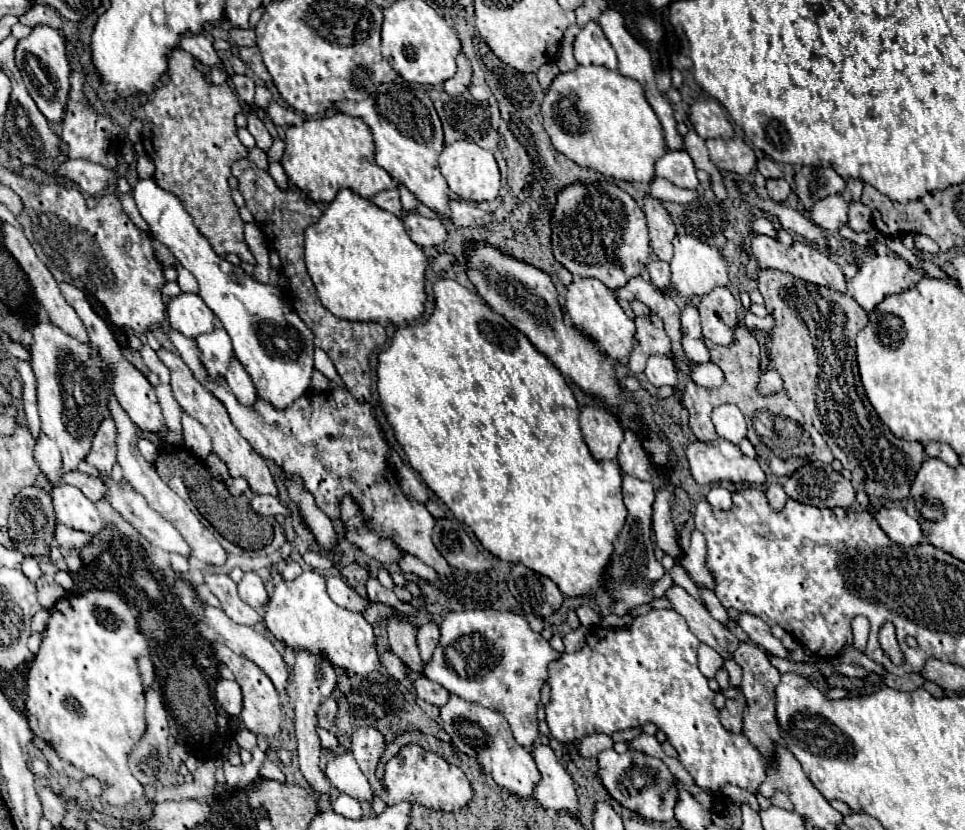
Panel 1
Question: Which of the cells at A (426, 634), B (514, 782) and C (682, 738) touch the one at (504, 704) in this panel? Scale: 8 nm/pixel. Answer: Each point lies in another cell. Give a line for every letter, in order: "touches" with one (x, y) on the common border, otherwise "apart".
A: touches (436, 646)
B: touches (496, 712)
C: touches (548, 665)

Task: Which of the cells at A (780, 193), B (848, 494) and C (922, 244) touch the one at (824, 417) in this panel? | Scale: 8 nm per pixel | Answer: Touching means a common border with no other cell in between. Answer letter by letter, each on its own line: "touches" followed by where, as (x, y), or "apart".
A: apart
B: touches (852, 486)
C: apart

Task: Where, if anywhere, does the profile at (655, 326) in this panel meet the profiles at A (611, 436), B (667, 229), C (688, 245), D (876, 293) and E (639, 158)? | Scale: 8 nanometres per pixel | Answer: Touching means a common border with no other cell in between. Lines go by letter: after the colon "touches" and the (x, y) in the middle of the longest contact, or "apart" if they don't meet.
A: apart
B: apart
C: apart
D: apart
E: apart

